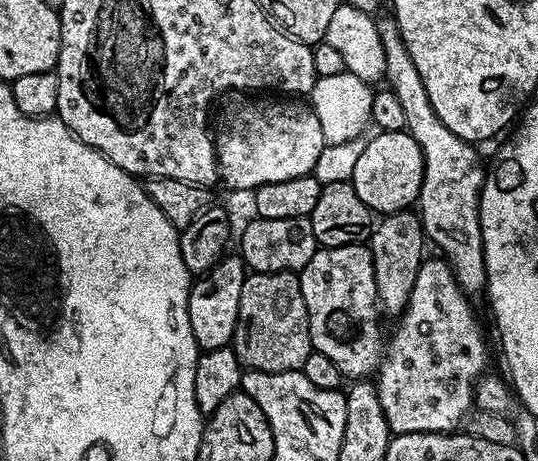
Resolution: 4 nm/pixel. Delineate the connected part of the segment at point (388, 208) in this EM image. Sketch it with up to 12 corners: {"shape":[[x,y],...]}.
{"shape":[[374,134],[351,186],[372,214],[410,210],[419,200],[417,139]]}

